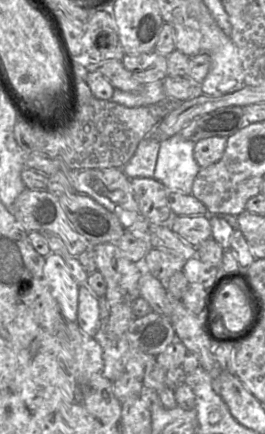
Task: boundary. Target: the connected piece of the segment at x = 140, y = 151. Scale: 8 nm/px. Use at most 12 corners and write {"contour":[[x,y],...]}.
{"contour":[[144,138],[122,168],[129,178],[154,176],[160,142]]}

